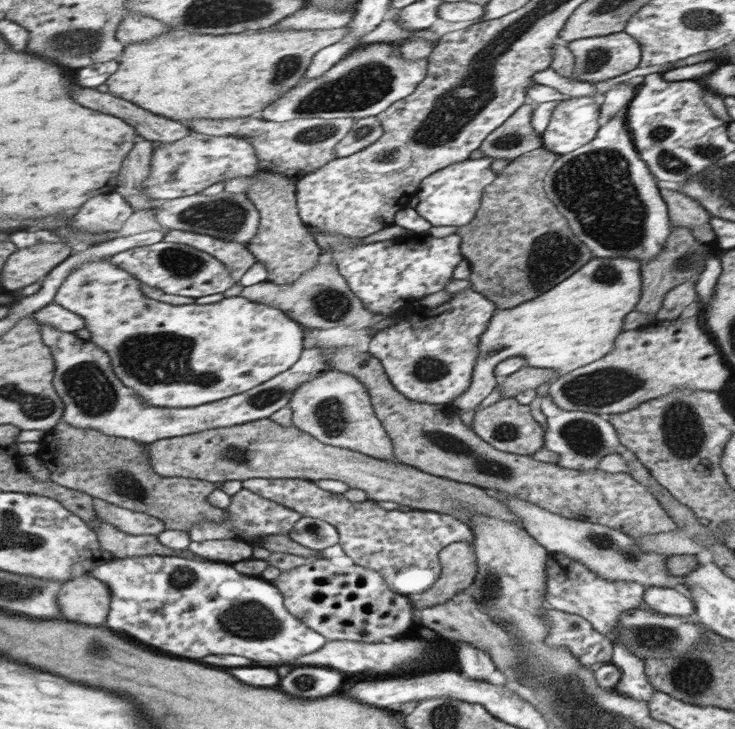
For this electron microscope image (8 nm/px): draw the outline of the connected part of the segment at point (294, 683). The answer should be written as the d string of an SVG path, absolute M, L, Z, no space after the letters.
M298 668L282 680L282 688L294 696L322 698L338 692L342 686L342 674L328 668Z

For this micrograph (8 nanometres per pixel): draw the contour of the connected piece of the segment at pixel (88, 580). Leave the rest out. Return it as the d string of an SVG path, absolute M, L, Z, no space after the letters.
M94 575L80 576L62 587L62 612L68 620L106 624L112 606L112 588Z

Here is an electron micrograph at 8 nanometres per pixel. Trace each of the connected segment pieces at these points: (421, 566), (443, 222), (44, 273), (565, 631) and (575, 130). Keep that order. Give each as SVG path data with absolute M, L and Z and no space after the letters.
M258 477L244 481L245 488L262 496L269 497L288 508L297 509L305 517L316 517L328 522L339 534L339 544L345 554L356 564L374 569L385 576L389 587L403 595L420 594L429 590L440 576L438 552L456 541L474 542L477 538L473 529L459 517L439 512L423 511L412 508L406 512L398 509L382 508L378 500L366 499L354 502L344 493L332 493L323 490L316 481L298 477L266 478Z
M482 157L478 159L466 159L460 163L450 164L446 168L435 172L422 182L421 190L418 192L418 205L415 210L432 227L439 226L468 226L468 222L474 220L482 192L488 184L496 179L496 172L490 170L490 164L494 162L492 157Z
M66 241L19 248L5 265L4 276L1 276L2 290L16 292L20 288L43 282L54 269L75 253Z
M546 606L545 620L546 624L550 624L546 644L570 648L570 652L582 662L582 666L612 662L615 650L613 643L585 617Z
M600 96L569 97L560 101L541 134L543 147L562 155L594 140L600 127L601 102Z

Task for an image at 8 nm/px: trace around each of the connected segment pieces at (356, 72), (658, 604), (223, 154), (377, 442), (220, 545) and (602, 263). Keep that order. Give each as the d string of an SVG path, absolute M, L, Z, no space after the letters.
M388 42L354 48L340 62L324 71L316 80L305 80L285 94L277 103L261 113L274 122L290 122L301 118L366 118L380 115L397 100L410 96L428 74L428 60L406 60Z
M647 587L644 591L645 606L672 616L693 616L696 605L691 597L674 587Z
M192 129L192 134L184 140L166 144L162 143L154 152L150 178L144 182L144 190L147 196L160 202L168 202L173 199L181 199L188 196L195 196L204 192L206 188L218 184L224 179L232 177L251 177L256 175L261 168L261 161L256 146L250 140L242 136L210 136Z
M330 369L298 387L290 406L295 414L294 424L324 444L361 452L378 460L398 462L392 438L373 409L371 394L356 376Z
M238 539L193 542L190 549L197 557L214 562L242 562L254 556L250 543Z
M594 257L585 267L562 281L558 288L551 288L550 292L543 293L544 296L534 297L526 301L526 304L520 303L516 307L499 309L482 335L481 354L477 360L472 386L450 405L459 415L472 408L476 409L498 384L499 379L494 376L496 365L512 356L522 356L526 360L526 366L532 368L556 370L558 377L605 358L617 346L616 341L622 335L624 317L635 310L638 302L641 302L644 286L641 266L641 262L636 258Z

